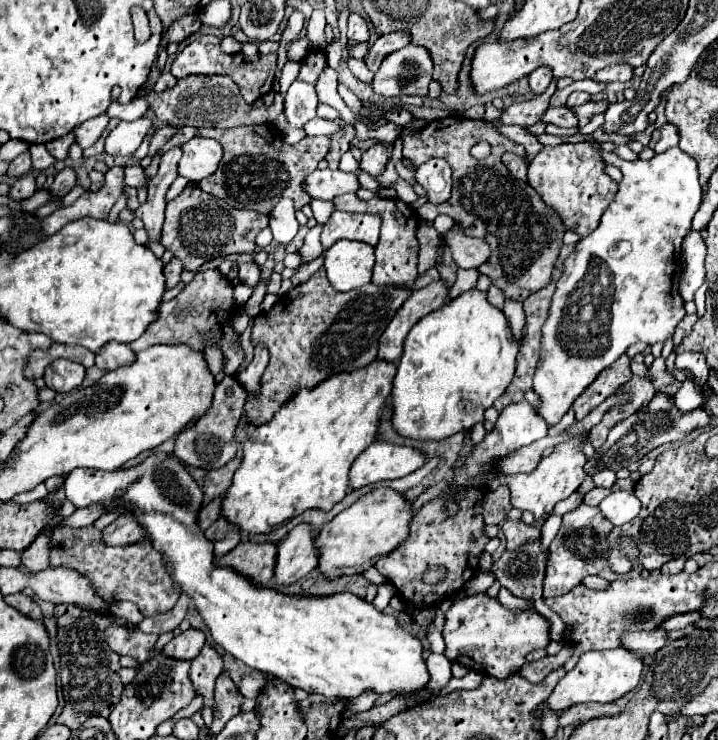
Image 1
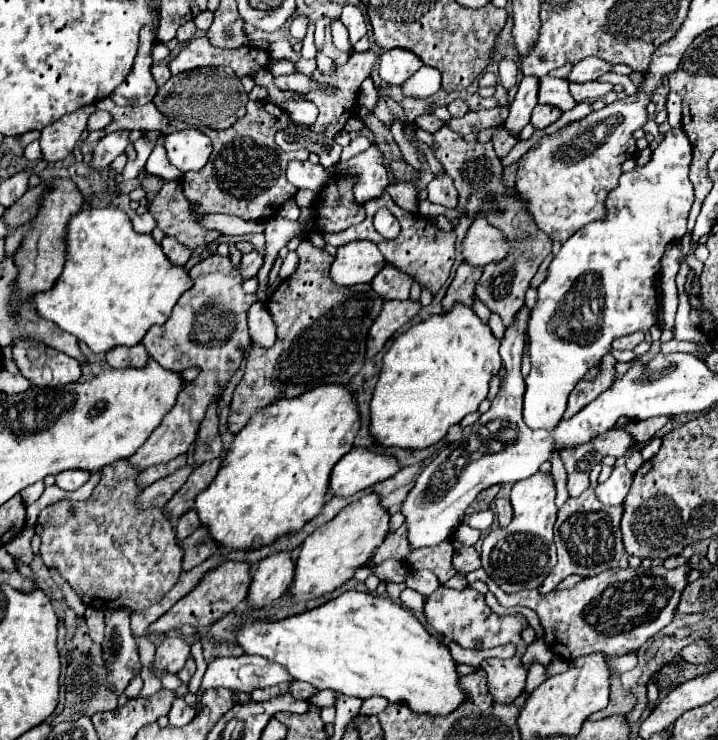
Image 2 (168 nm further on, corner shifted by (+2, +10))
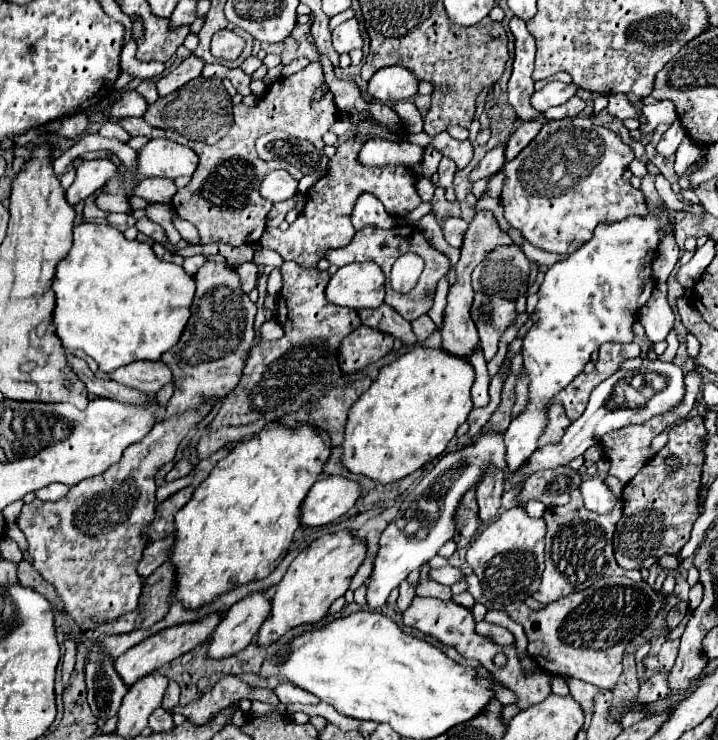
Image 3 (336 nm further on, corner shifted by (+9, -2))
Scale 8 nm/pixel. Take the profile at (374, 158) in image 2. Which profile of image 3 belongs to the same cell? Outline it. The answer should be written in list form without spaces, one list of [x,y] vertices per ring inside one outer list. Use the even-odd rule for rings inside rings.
[[[370,192],[362,194],[352,210],[352,224],[356,230],[372,224],[372,226],[380,226],[380,228],[392,228],[394,226],[394,218],[386,212],[384,204]]]

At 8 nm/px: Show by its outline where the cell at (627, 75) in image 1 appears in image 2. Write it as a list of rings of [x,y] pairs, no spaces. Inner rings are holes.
[[[585,58],[571,68],[571,72],[565,76],[565,80],[583,84],[583,82],[589,82],[589,80],[597,80],[601,74],[605,74],[609,70],[611,70],[609,62],[605,62],[601,58]]]

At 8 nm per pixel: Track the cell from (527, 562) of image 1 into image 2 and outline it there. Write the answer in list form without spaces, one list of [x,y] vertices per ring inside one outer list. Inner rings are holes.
[[[537,472],[529,480],[517,482],[511,490],[511,506],[513,520],[505,528],[493,528],[483,538],[481,550],[483,570],[507,594],[519,590],[535,590],[557,564],[557,554],[553,546],[553,526],[557,518],[553,476]]]

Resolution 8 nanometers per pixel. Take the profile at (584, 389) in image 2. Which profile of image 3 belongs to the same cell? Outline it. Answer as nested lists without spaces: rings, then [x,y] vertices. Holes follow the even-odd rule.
[[[552,404],[548,414],[550,414],[550,420],[548,420],[548,426],[546,426],[546,430],[544,430],[544,436],[538,440],[538,442],[540,442],[538,446],[550,444],[550,442],[558,442],[558,440],[564,436],[566,426],[570,424],[570,420],[568,420],[566,410],[564,410],[562,404]]]

